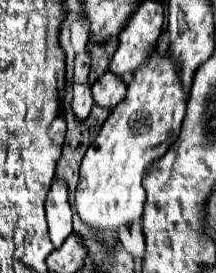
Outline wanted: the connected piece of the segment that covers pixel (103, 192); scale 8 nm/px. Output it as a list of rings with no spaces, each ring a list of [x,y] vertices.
[[[153,54],[145,62],[145,66],[141,66],[139,72],[133,74],[133,80],[127,86],[125,100],[119,106],[115,106],[115,110],[111,110],[99,136],[93,140],[93,144],[89,146],[81,162],[81,178],[75,190],[75,208],[79,218],[91,228],[95,238],[109,252],[113,252],[119,242],[119,228],[131,226],[135,220],[141,220],[143,204],[145,204],[143,178],[145,178],[147,166],[159,160],[169,150],[169,146],[177,140],[183,116],[185,116],[185,94],[177,76],[177,66],[167,56]]]

